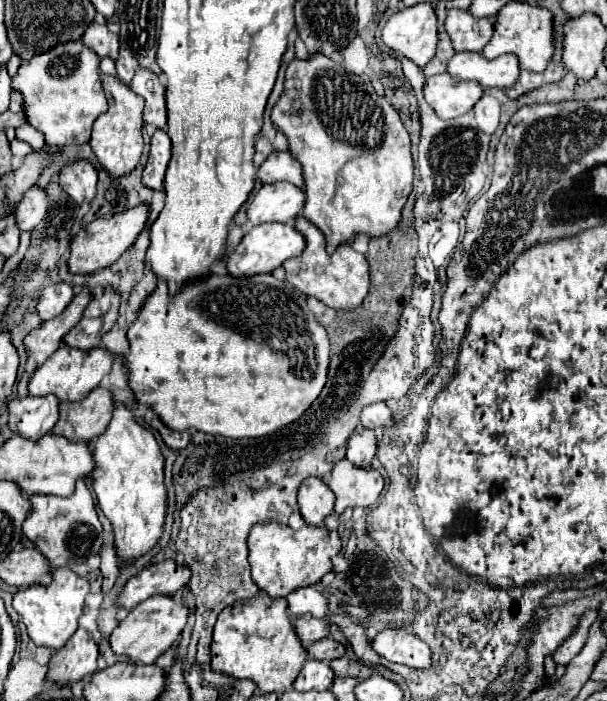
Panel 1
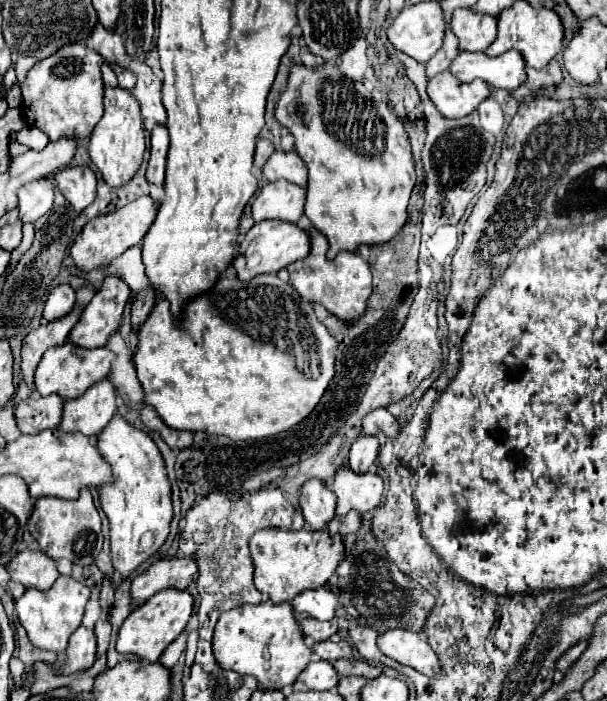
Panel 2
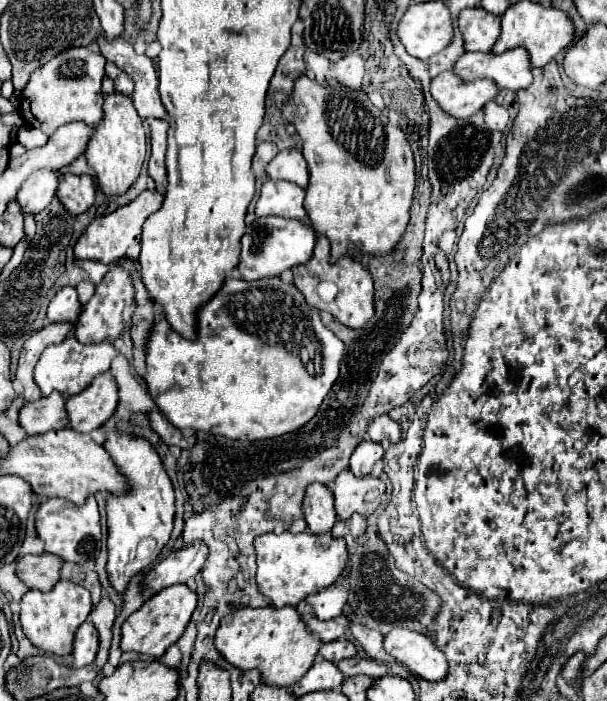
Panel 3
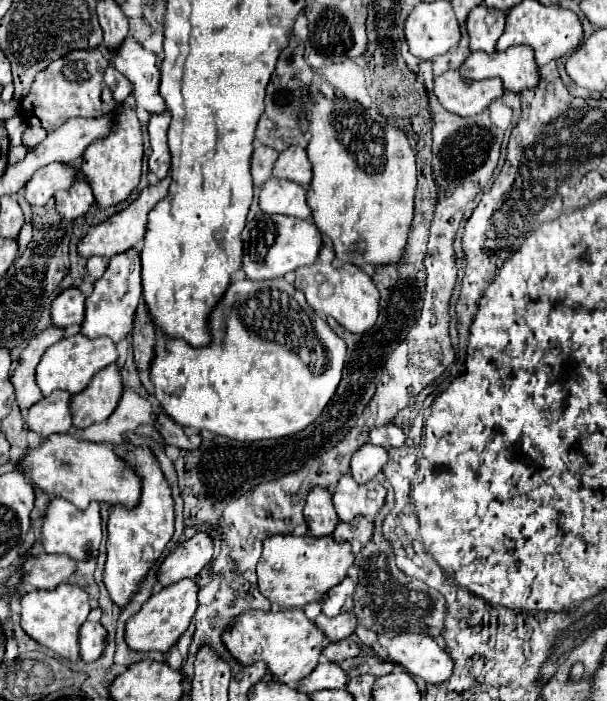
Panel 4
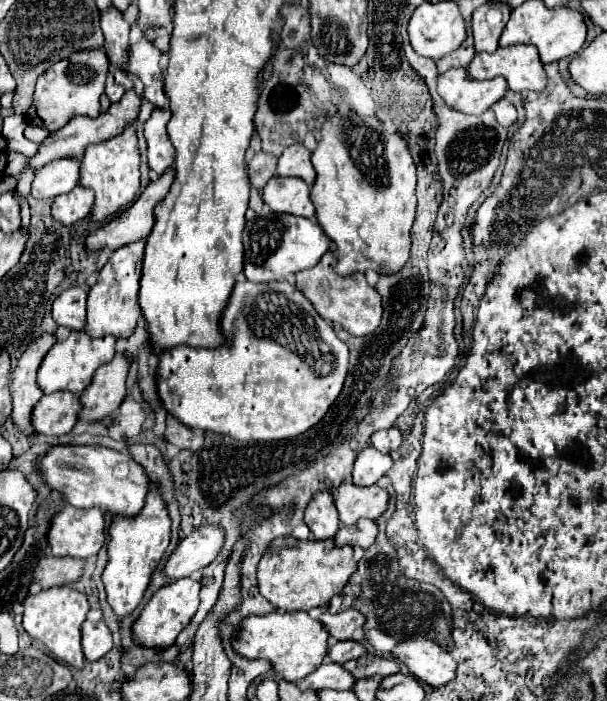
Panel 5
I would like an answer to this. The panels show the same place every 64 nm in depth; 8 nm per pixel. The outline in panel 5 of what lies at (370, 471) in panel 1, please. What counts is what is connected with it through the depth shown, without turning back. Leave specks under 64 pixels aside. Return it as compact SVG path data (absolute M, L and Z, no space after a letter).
M344 480L334 494L334 504L338 508L340 522L352 526L360 518L376 520L380 514L384 514L388 504L388 492L378 484L360 488L352 484L352 480Z

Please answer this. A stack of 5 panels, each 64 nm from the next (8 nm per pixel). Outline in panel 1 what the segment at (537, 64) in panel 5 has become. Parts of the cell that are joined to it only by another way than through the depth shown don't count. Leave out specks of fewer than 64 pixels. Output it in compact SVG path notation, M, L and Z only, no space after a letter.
M456 52L446 66L446 72L456 80L476 80L482 88L508 88L518 80L516 56L506 54L496 60L486 60L476 52Z

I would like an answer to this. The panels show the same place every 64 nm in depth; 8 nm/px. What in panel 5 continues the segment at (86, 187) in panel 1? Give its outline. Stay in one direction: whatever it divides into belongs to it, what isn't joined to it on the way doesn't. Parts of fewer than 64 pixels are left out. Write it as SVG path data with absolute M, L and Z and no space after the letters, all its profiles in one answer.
M76 186L72 192L68 194L60 194L54 198L54 204L52 204L52 216L66 224L66 226L72 226L74 222L86 218L90 214L94 206L94 194L92 190L84 188L84 186Z

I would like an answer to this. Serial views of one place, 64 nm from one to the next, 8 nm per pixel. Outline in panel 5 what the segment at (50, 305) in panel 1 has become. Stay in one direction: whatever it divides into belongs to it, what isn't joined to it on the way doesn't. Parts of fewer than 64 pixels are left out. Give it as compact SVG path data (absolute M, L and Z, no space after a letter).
M68 288L52 304L52 318L58 326L82 330L86 326L86 292L82 288Z

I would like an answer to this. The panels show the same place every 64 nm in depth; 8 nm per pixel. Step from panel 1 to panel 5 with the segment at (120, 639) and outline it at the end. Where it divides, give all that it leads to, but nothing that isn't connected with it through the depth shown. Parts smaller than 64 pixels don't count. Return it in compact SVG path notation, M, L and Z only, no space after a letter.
M180 578L168 586L162 586L150 598L150 602L144 606L138 620L132 624L132 640L144 648L168 648L168 646L172 646L176 642L176 636L182 632L182 628L192 620L192 616L198 610L200 586L202 586L202 582L198 582L194 578Z

